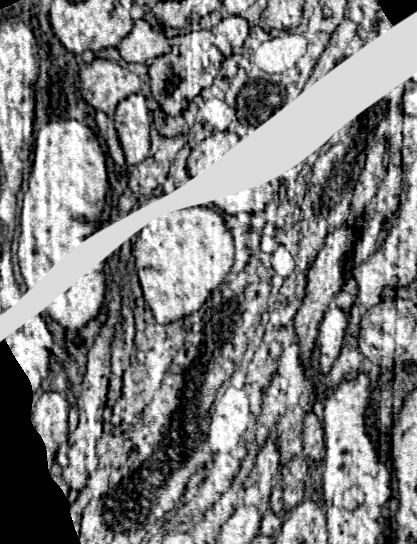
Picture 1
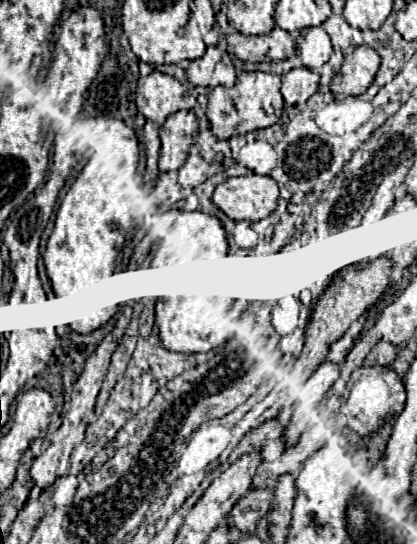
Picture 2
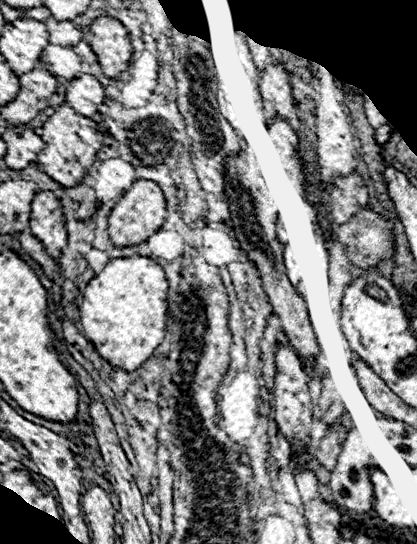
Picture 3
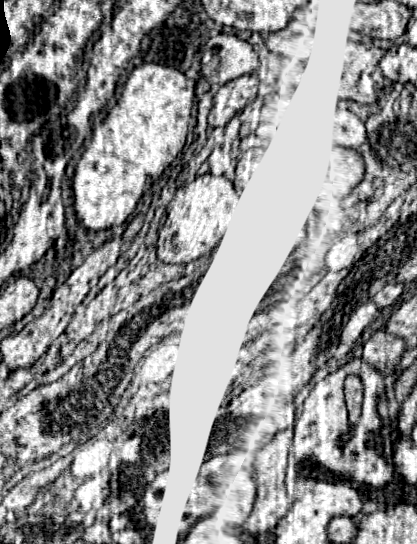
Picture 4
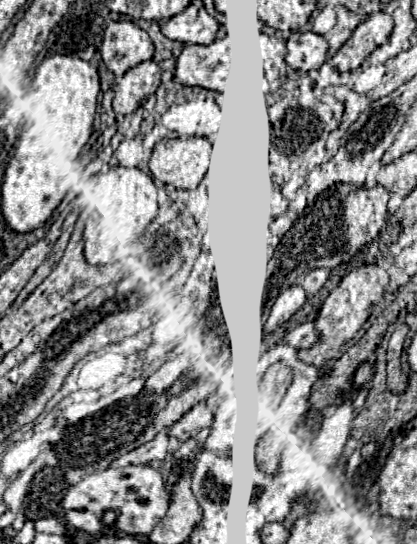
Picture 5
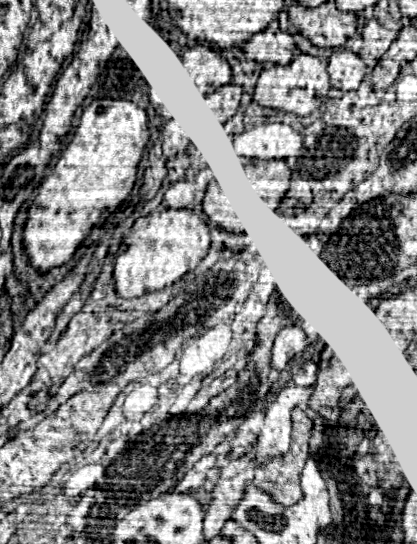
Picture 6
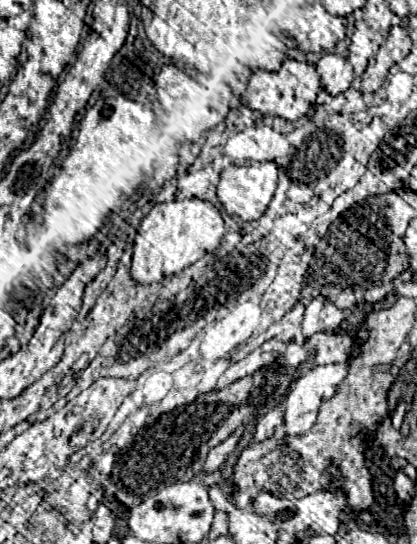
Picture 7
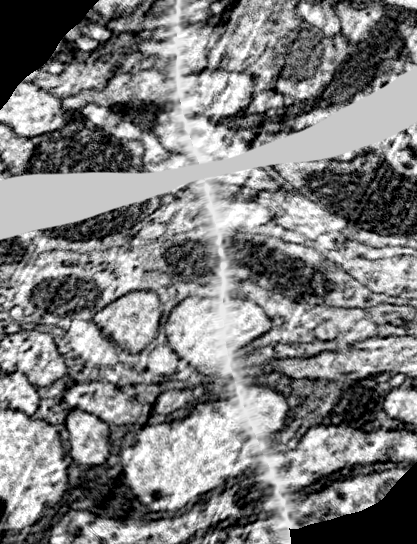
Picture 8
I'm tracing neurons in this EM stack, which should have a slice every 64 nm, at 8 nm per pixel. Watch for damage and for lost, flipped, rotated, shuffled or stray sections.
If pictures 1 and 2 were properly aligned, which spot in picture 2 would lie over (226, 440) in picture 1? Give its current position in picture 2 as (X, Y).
(196, 465)

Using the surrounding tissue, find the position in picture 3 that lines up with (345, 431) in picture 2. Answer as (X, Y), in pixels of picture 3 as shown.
(375, 274)

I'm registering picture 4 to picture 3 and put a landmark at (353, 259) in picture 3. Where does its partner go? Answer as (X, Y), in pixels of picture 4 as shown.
(366, 358)

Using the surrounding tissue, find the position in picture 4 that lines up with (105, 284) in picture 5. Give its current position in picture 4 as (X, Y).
(168, 280)

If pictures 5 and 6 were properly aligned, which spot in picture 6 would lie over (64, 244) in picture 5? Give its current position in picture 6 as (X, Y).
(95, 279)

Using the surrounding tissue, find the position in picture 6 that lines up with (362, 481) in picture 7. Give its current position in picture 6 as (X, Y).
(336, 500)

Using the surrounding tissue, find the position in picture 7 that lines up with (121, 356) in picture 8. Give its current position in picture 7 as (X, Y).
(226, 158)

